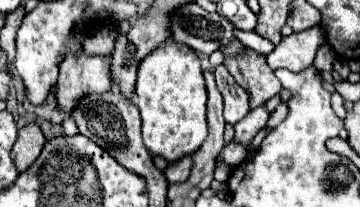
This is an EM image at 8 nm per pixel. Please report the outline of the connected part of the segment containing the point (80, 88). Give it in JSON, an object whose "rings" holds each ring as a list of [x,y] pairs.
{"rings":[[[82,48],[60,64],[58,76],[58,106],[68,114],[74,104],[90,92],[106,92],[114,86],[110,76],[110,56],[88,56]]]}

